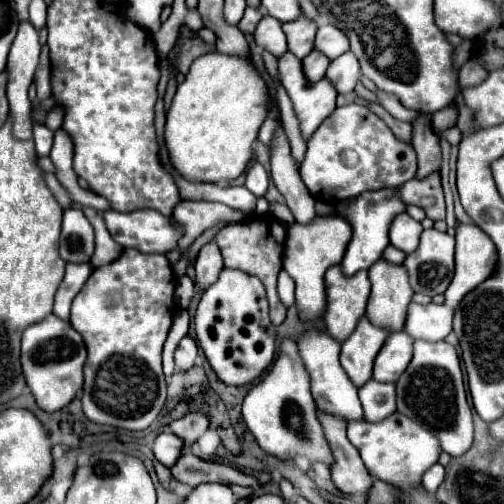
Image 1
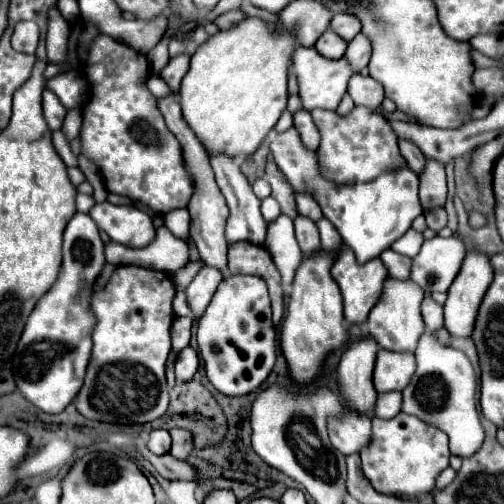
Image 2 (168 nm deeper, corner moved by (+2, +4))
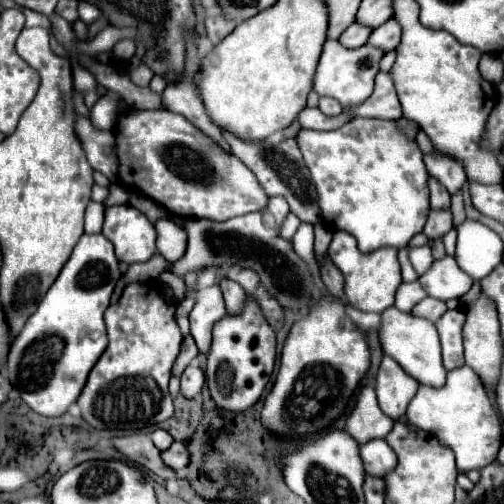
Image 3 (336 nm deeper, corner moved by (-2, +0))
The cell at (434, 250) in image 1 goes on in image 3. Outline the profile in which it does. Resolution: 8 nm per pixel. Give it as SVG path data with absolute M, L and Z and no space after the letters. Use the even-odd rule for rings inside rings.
M446 255L440 261L434 261L432 267L418 279L428 293L428 297L448 301L464 297L472 287L472 277L466 275L454 257Z

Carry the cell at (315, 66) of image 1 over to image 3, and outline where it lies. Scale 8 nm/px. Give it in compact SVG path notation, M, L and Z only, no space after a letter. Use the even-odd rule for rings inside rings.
M352 23L352 25L344 31L344 35L340 37L340 43L342 43L342 45L346 45L346 47L350 47L350 49L356 49L356 47L366 45L366 41L368 41L368 37L370 37L370 33L372 33L372 29L368 29L366 25Z

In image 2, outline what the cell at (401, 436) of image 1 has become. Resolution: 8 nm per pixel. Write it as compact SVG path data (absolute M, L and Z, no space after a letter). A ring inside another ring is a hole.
M398 413L394 419L372 419L372 441L360 451L362 471L376 491L388 495L418 495L432 491L436 475L448 467L448 437L440 429L426 425L414 415ZM422 485L422 489L406 489Z

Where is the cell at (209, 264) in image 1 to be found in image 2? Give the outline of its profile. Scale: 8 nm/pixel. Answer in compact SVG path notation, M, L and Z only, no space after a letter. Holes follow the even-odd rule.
M202 265L202 269L196 273L192 283L186 287L188 305L192 307L194 317L200 317L204 313L204 309L208 307L210 299L214 297L214 291L222 279L224 279L224 275L218 269L212 269L210 265Z

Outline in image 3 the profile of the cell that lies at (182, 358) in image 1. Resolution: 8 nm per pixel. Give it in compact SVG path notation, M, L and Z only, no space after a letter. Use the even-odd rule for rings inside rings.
M190 365L182 373L182 395L184 397L198 397L198 393L202 391L202 385L204 385L204 371L200 367Z

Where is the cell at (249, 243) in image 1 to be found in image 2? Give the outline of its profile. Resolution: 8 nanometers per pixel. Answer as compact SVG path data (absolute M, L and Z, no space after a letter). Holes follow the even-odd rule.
M236 241L230 243L228 249L228 271L244 273L244 275L258 275L266 281L270 299L272 299L272 321L278 325L284 313L284 295L280 287L280 273L262 245L254 245L248 241Z

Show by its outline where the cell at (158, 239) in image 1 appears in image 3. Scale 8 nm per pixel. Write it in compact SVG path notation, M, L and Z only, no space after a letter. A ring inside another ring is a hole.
M130 205L106 207L102 235L114 245L116 257L126 265L144 263L156 253L156 227Z

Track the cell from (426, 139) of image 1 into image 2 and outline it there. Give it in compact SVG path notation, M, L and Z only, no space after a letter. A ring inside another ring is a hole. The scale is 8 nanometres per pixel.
M426 157L424 173L418 175L420 179L420 203L424 209L434 205L444 205L446 201L446 173L440 161L432 161Z

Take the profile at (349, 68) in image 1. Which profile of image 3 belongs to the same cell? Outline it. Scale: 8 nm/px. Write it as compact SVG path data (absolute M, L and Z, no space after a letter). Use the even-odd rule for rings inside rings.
M388 19L384 25L380 25L372 31L372 37L368 39L368 45L376 45L376 47L380 47L388 53L388 51L396 49L396 45L400 43L400 37L402 37L400 23L396 19Z

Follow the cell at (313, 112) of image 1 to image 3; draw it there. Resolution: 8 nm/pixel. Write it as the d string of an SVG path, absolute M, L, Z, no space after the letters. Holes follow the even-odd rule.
M328 39L316 69L316 77L314 77L314 91L318 95L328 95L334 97L342 103L342 107L348 105L358 105L364 99L370 97L372 89L374 89L374 77L380 71L380 59L384 57L382 49L376 49L372 45L364 45L360 49L348 49L344 45L340 45L340 41L336 39Z

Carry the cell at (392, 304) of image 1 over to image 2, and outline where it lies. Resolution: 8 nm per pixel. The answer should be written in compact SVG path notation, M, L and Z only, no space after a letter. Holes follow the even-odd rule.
M388 277L384 281L380 301L372 307L372 311L368 315L368 331L382 349L414 353L416 341L424 333L424 323L422 323L422 315L420 315L422 297L424 297L424 291L410 279L402 281L402 279Z

